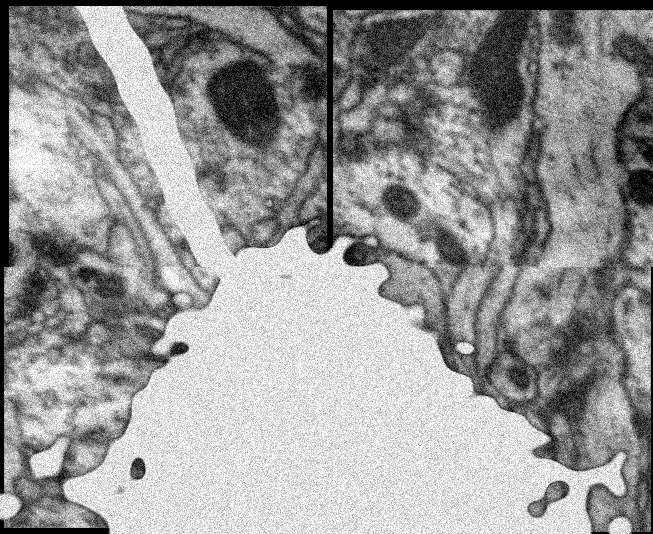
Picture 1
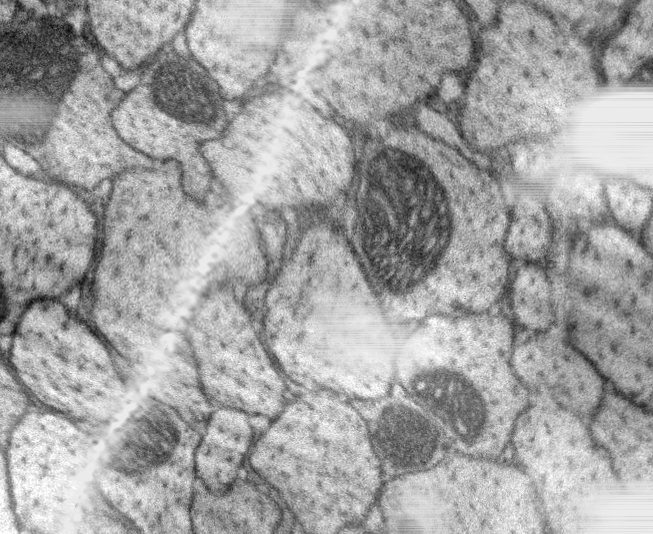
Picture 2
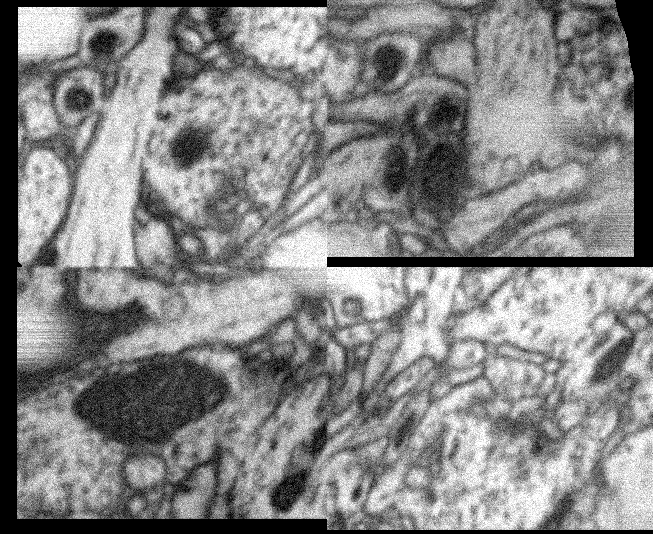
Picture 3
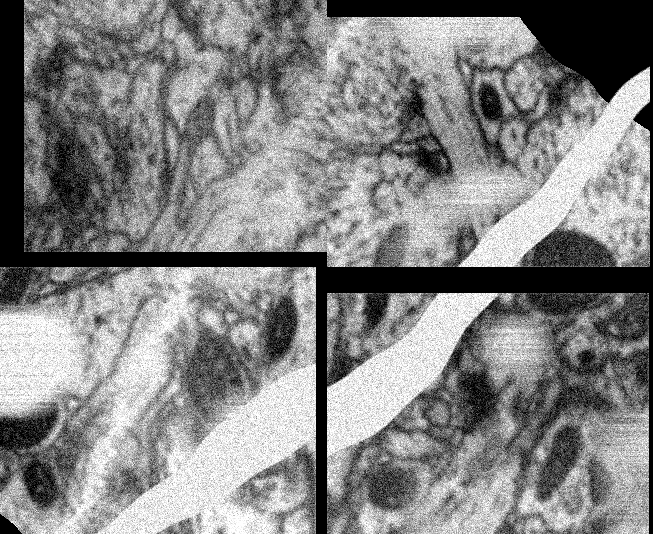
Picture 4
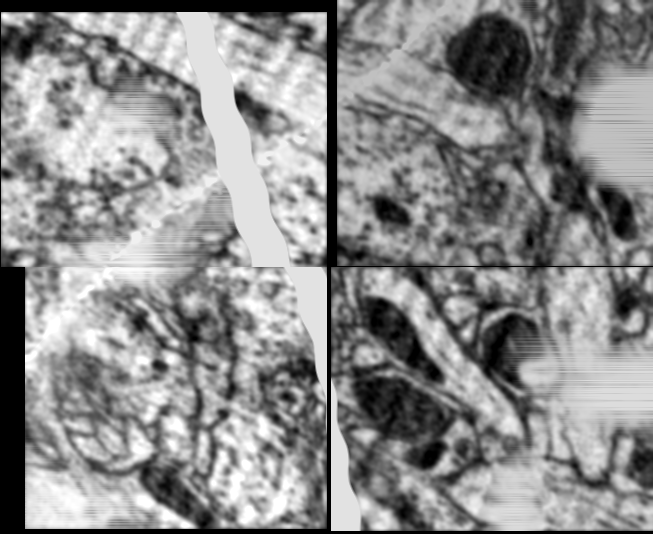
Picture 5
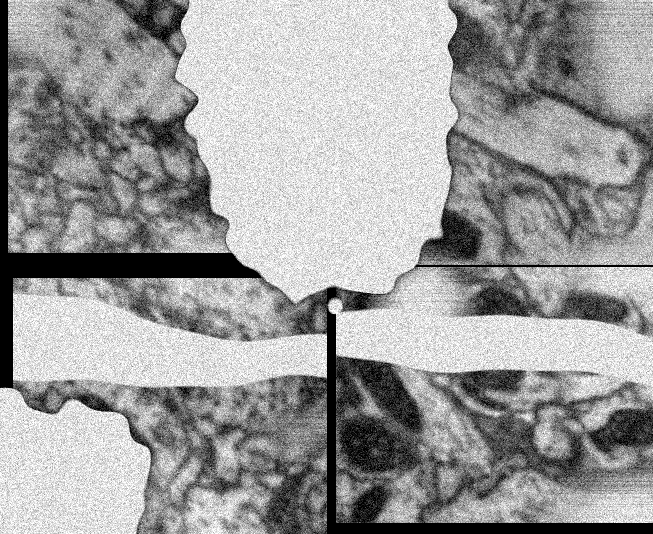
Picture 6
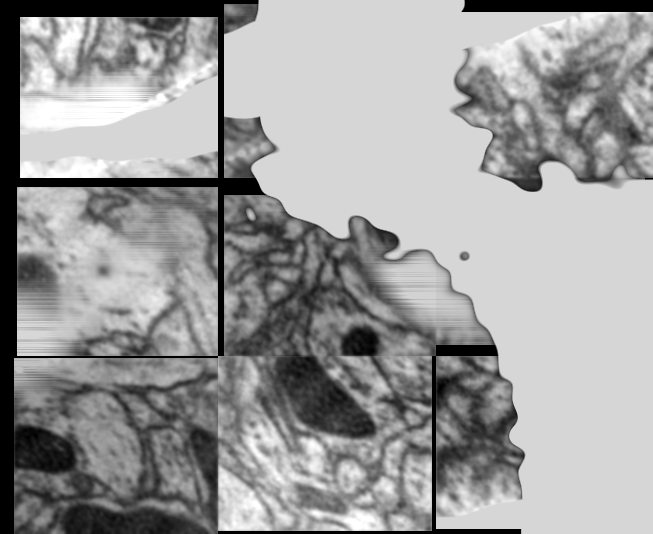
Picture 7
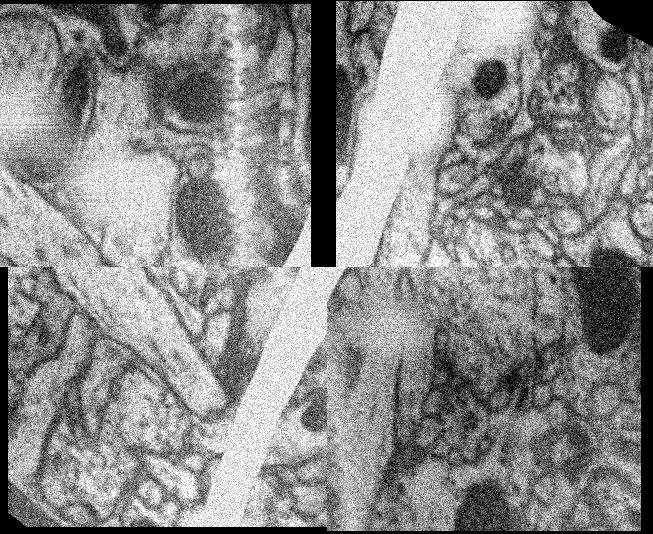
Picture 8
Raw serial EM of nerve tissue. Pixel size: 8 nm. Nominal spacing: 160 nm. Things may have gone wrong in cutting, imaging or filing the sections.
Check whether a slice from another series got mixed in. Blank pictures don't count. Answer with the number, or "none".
2

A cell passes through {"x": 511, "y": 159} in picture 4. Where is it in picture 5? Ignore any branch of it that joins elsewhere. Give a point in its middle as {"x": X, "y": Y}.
{"x": 378, "y": 23}

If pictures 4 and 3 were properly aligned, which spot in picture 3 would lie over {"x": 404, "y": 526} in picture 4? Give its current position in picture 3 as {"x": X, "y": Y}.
{"x": 389, "y": 34}

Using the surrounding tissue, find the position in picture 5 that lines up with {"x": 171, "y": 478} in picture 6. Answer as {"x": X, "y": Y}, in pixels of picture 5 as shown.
{"x": 183, "y": 417}

